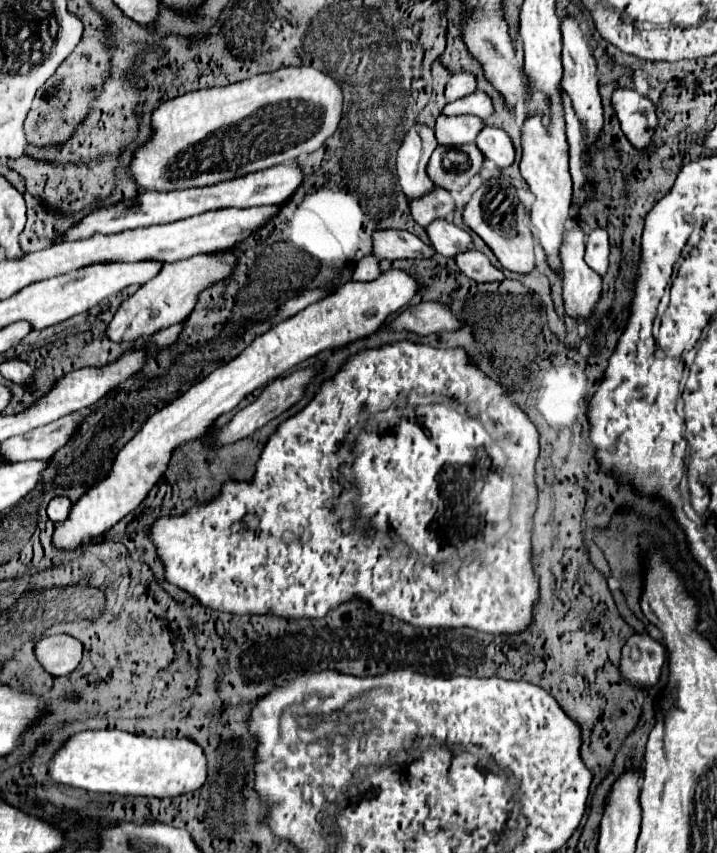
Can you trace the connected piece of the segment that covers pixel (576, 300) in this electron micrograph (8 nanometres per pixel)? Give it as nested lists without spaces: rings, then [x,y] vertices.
[[[585,199],[579,207],[579,213],[571,213],[569,217],[569,231],[565,231],[565,241],[561,243],[561,279],[563,279],[563,299],[565,299],[565,309],[569,315],[585,319],[591,315],[591,309],[595,307],[599,295],[601,295],[601,277],[585,263],[585,219],[583,211],[585,209]]]

